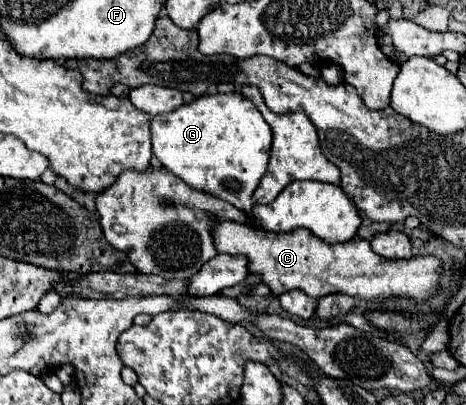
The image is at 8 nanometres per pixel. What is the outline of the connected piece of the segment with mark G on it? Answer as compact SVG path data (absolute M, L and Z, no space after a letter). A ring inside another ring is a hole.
M241 93L203 95L165 117L153 117L151 141L153 155L175 177L249 213L253 191L267 171L271 129L247 97Z

